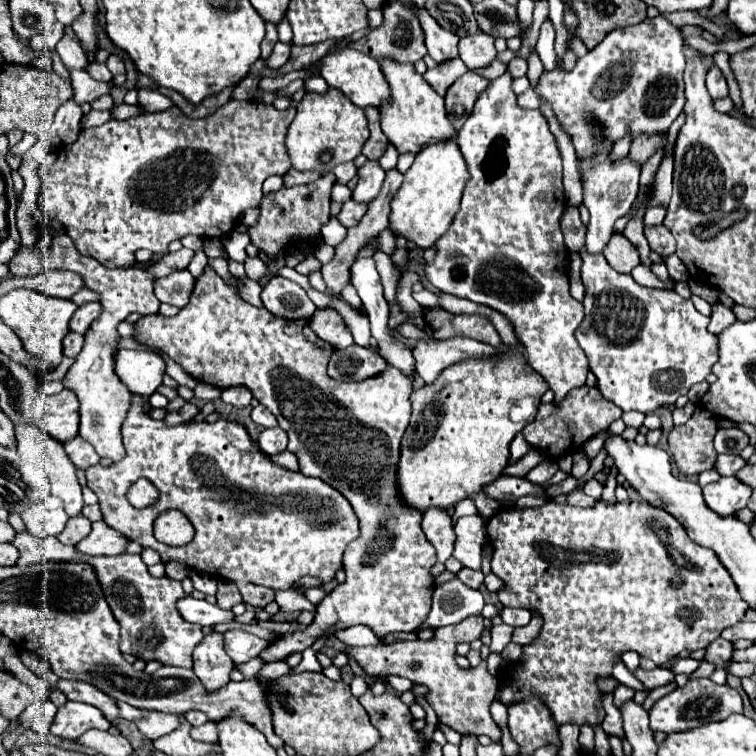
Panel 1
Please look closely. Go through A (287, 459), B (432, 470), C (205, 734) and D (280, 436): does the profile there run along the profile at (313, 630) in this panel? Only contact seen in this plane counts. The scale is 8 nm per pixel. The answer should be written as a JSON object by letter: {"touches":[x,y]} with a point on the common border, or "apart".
{"A":{"touches":[296,457]},"B":{"touches":[399,458]},"C":"apart","D":{"touches":[286,434]}}

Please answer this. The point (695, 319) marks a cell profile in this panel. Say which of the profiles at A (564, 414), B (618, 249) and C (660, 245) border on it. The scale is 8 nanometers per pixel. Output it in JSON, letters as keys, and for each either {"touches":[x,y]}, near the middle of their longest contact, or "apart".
{"A":{"touches":[609,400]},"B":{"touches":[612,267]},"C":"apart"}

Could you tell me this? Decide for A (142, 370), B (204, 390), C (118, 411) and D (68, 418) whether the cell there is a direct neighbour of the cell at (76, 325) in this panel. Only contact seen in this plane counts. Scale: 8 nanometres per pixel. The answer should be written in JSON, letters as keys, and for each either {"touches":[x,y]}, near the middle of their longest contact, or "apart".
{"A":"apart","B":"apart","C":{"touches":[96,317]},"D":"apart"}

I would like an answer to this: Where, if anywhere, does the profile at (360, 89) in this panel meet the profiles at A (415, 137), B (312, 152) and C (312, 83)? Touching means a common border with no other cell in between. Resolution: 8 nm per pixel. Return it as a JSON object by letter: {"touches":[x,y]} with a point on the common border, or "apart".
{"A":{"touches":[387,83]},"B":{"touches":[347,97]},"C":{"touches":[324,80]}}

